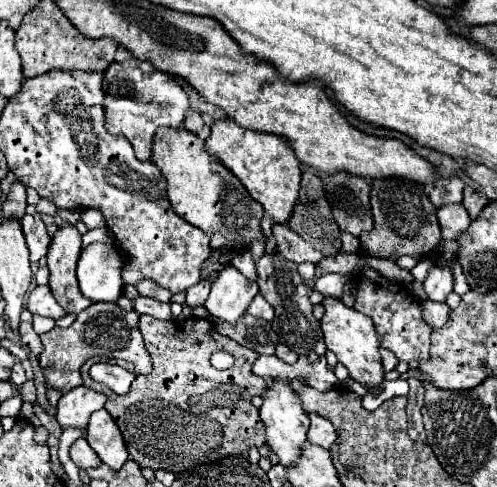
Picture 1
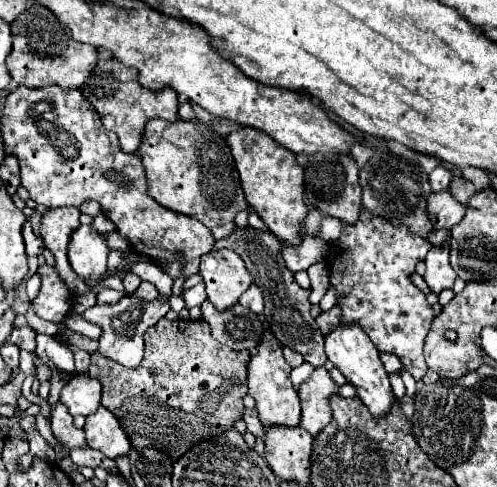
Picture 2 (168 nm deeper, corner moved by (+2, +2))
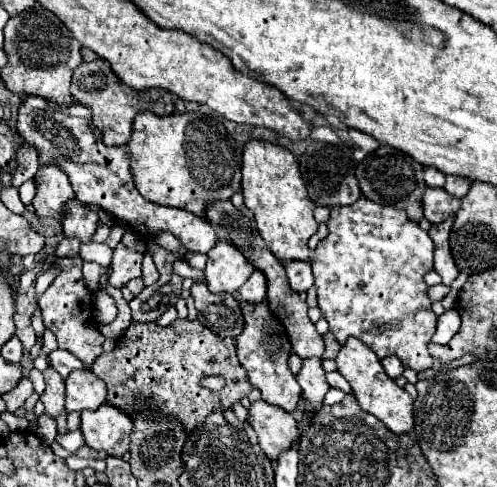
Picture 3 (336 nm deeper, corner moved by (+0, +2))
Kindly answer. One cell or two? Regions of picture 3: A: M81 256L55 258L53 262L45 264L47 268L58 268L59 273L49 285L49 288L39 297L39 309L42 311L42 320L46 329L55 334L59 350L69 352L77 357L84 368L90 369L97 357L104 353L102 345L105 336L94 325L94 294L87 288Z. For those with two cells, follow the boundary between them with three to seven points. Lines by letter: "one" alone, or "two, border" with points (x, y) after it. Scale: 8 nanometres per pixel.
A: one

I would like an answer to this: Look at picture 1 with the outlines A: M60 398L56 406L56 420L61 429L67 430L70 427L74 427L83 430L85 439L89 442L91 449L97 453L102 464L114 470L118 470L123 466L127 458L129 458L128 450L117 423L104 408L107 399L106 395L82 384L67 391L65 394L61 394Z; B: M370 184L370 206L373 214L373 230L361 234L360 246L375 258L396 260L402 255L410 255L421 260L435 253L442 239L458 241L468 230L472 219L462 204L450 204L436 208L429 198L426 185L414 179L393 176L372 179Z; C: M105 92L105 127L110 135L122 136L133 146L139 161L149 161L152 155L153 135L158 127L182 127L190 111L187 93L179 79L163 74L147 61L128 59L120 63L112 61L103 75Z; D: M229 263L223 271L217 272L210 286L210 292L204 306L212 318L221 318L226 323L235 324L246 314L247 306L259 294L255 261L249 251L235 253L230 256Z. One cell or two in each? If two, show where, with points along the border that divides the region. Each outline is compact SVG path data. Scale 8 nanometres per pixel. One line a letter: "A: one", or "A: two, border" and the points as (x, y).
A: two, border (103, 408), (96, 410), (88, 418), (84, 431)
B: two, border (436, 208), (435, 214), (442, 238)
C: one
D: two, border (230, 264), (243, 274), (255, 282)

